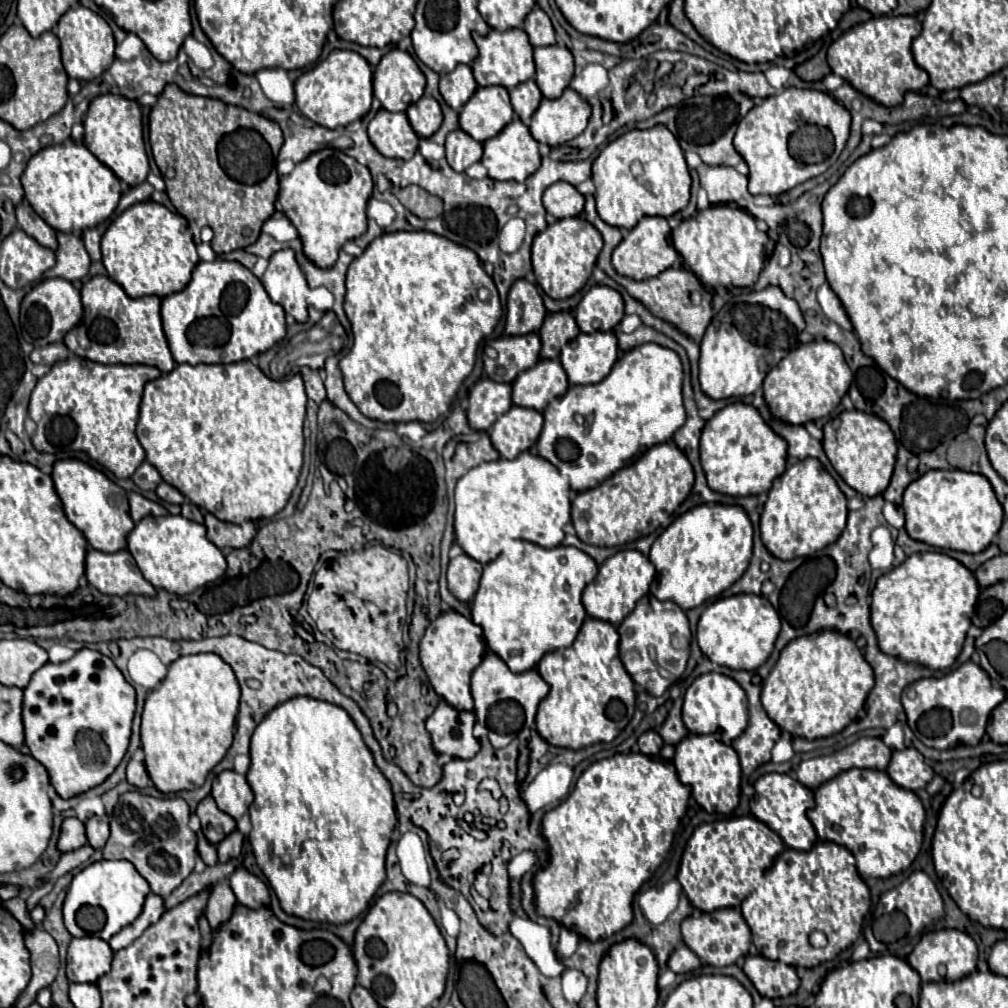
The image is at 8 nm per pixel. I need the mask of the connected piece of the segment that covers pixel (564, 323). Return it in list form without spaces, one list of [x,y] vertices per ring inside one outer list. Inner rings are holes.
[[[568,311],[548,313],[542,329],[538,331],[542,339],[540,359],[558,359],[560,349],[580,333],[574,317]]]

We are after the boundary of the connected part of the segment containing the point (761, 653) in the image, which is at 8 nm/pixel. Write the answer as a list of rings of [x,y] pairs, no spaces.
[[[732,595],[710,603],[700,615],[696,639],[702,653],[716,665],[728,669],[758,669],[772,653],[780,633],[780,617],[762,595]]]

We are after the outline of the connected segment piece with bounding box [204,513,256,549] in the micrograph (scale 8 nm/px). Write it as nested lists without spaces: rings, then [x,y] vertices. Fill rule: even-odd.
[[[206,513],[204,525],[208,529],[208,539],[220,549],[224,549],[224,547],[236,547],[236,549],[246,547],[246,545],[250,545],[252,537],[256,535],[256,529],[252,529],[252,527],[248,527],[248,533],[244,533],[242,527],[232,525],[232,523],[224,523],[210,513]]]

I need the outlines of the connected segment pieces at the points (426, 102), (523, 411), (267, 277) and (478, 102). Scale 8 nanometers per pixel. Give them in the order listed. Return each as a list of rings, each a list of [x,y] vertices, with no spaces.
[[[424,95],[418,103],[412,103],[406,111],[408,121],[412,125],[412,129],[420,135],[420,137],[430,137],[438,131],[440,123],[442,123],[442,111],[440,105],[434,97]]]
[[[512,407],[492,425],[490,439],[504,459],[516,459],[528,451],[542,431],[542,413],[526,407]]]
[[[282,249],[274,253],[260,281],[268,297],[274,303],[282,305],[282,309],[288,315],[292,315],[298,323],[304,323],[308,319],[306,295],[310,289],[306,285],[306,277],[302,275],[302,269],[294,259],[294,251]]]
[[[480,87],[460,109],[460,129],[478,143],[498,135],[512,119],[514,111],[504,87]]]

